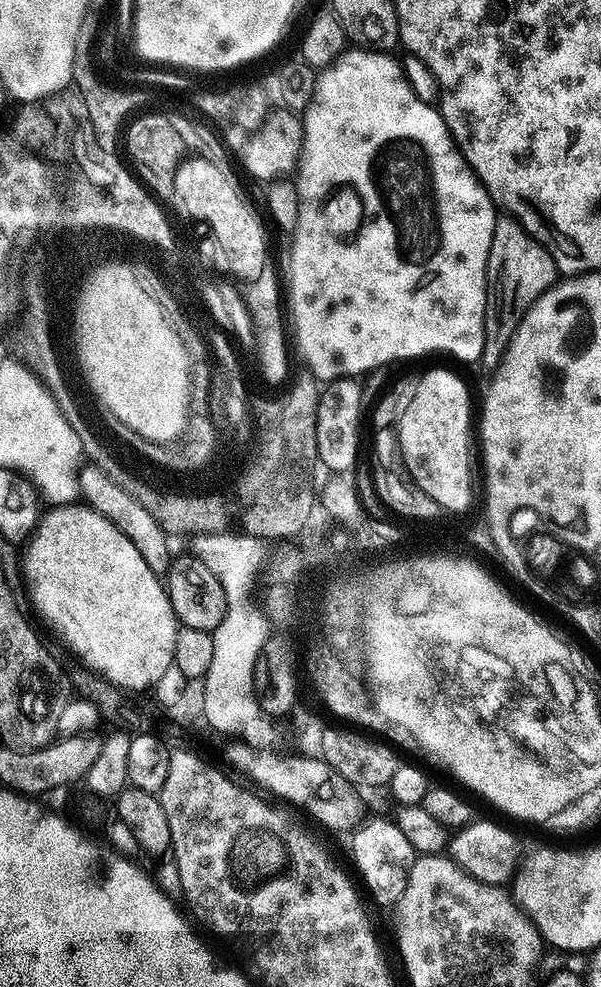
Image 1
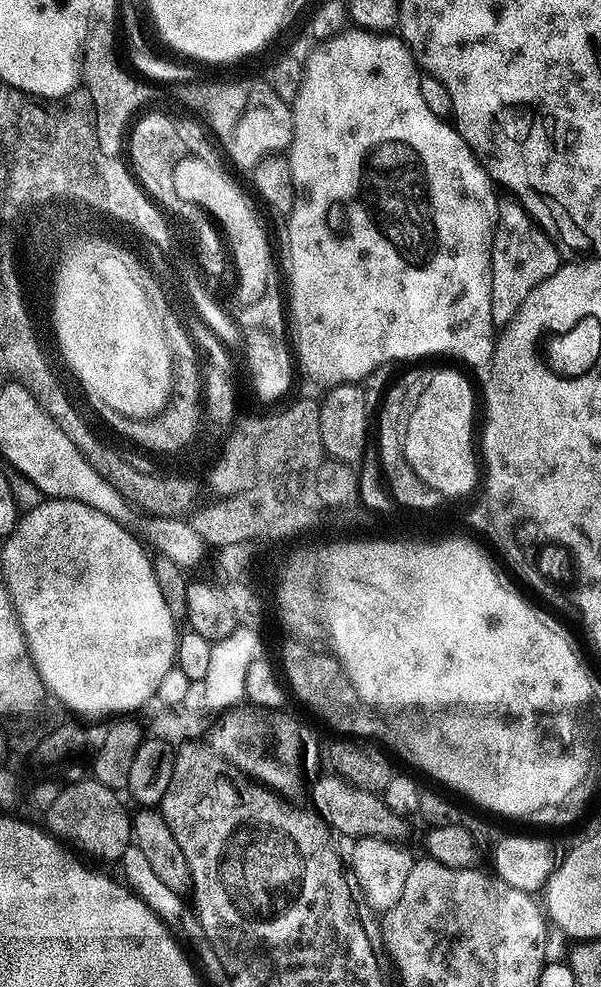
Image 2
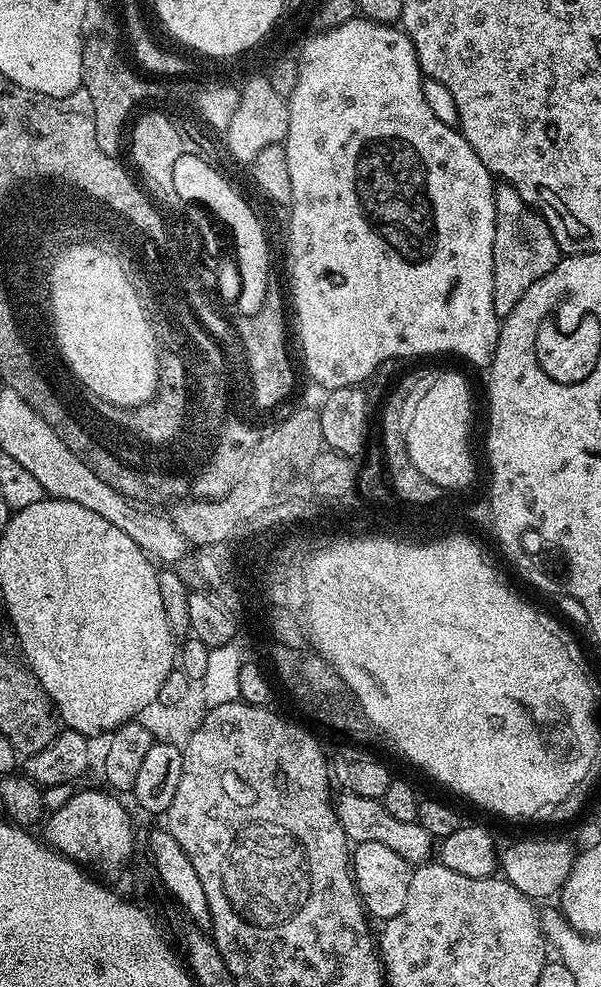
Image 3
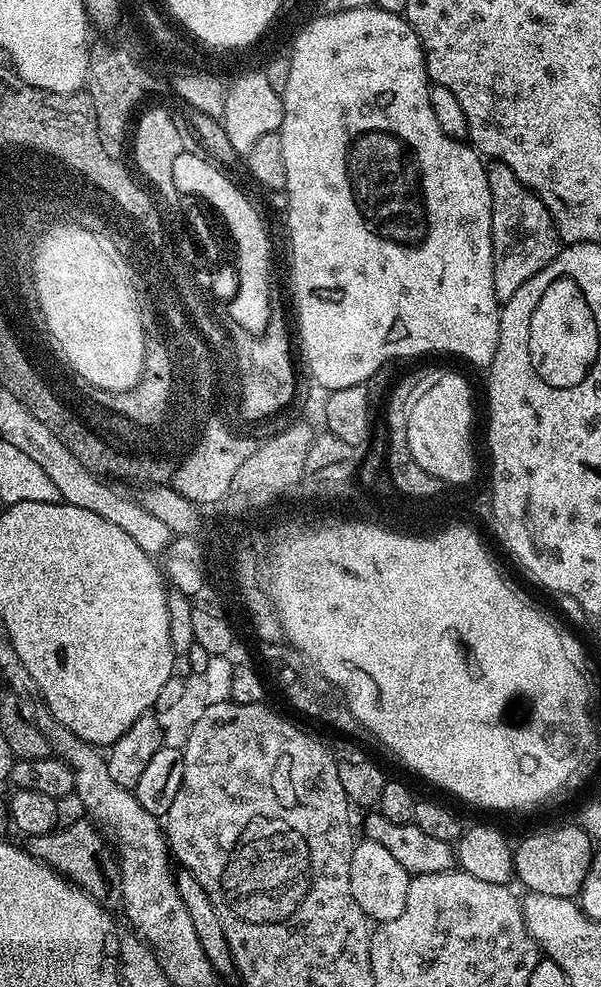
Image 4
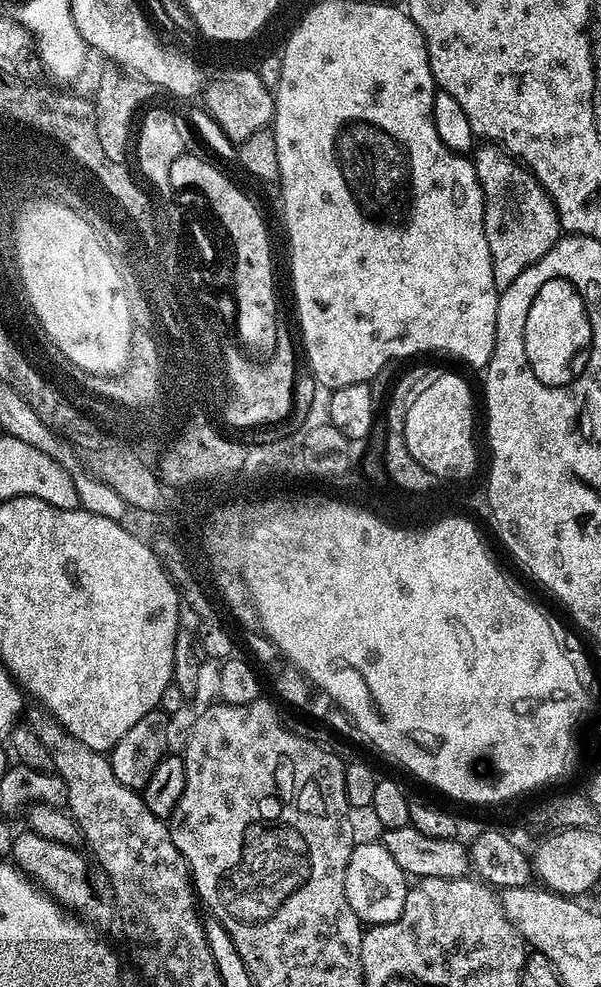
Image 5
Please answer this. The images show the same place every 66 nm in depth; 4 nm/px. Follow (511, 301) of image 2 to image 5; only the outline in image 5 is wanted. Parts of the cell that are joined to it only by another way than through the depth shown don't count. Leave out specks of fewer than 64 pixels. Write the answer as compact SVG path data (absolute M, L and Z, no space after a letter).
M484 142L475 149L474 163L478 182L484 191L484 225L486 246L490 246L490 258L494 266L494 282L497 289L509 288L530 266L534 266L560 239L562 229L558 210L550 194L538 182L538 178L524 167L515 156L498 144Z

